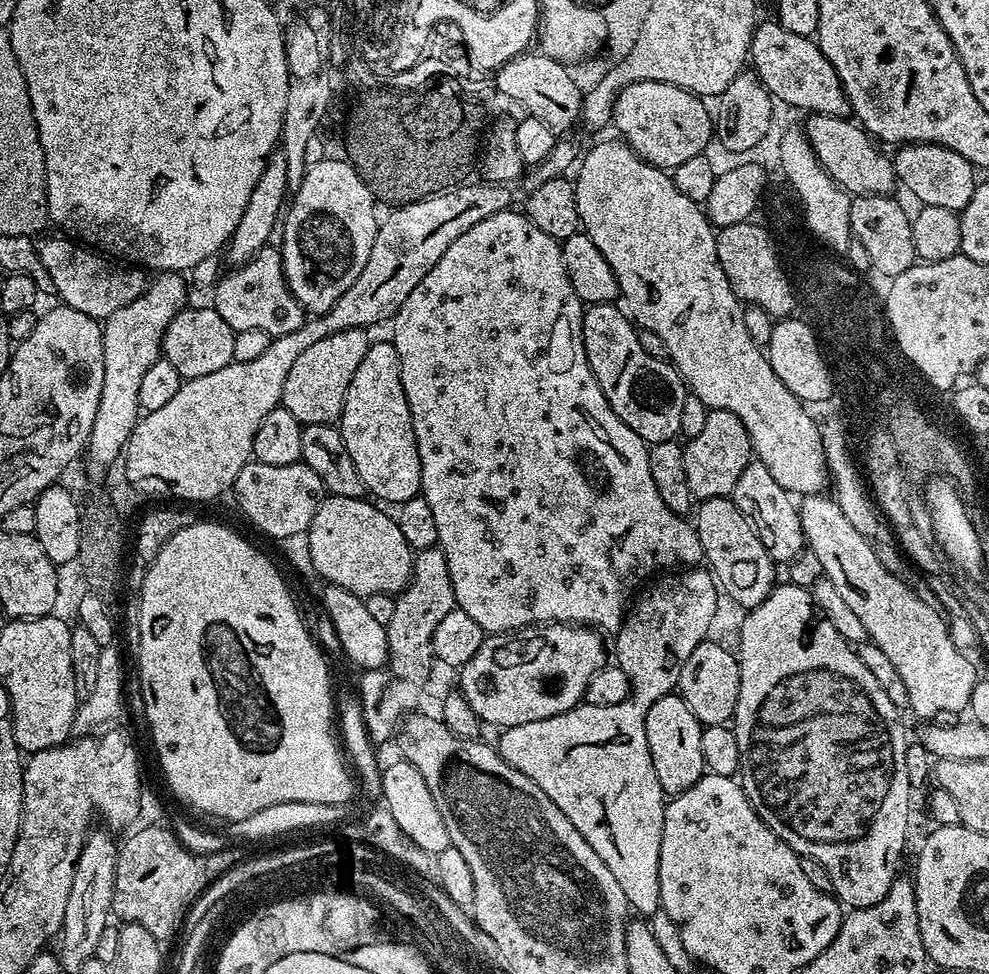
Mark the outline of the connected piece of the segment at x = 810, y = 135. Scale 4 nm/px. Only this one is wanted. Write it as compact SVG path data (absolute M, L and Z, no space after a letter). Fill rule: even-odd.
M809 115L806 135L818 162L834 178L845 192L870 196L873 194L888 194L897 183L896 171L892 168L892 161L886 155L883 156L859 123L843 116L817 116ZM852 123L852 124L851 124ZM873 144L873 145L872 145Z

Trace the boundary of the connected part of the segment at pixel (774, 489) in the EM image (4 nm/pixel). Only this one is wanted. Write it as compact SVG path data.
M753 458L746 470L742 470L730 499L734 506L738 506L738 510L742 510L744 517L759 529L760 541L764 543L770 558L777 565L787 565L788 561L794 558L794 554L806 547L800 509L793 493L787 492L782 486L778 486L778 482L774 482L770 470L766 470L761 460Z

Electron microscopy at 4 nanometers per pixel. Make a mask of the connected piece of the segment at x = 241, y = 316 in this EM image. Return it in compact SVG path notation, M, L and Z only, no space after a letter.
M265 246L243 264L228 271L232 272L225 271L211 289L210 304L236 333L260 330L275 338L297 332L304 325L306 313L288 288L279 247Z

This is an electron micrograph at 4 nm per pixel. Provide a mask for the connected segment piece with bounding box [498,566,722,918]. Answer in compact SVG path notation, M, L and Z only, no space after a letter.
M692 566L660 579L655 581L657 584L653 588L646 589L644 593L641 591L635 597L615 633L616 652L624 656L619 657L618 663L630 681L627 698L618 702L618 706L594 706L581 702L562 714L554 714L554 718L542 718L542 722L522 722L522 726L503 729L499 733L498 743L503 760L514 766L514 770L526 774L526 778L535 782L542 794L546 794L546 798L550 798L550 802L554 802L554 806L558 806L558 810L570 818L570 822L574 822L574 830L578 830L578 834L590 842L594 854L606 862L606 870L610 870L618 886L622 886L629 909L644 918L661 911L658 862L666 803L666 794L658 782L658 774L654 774L654 762L650 762L650 746L646 742L646 710L650 710L655 700L673 691L674 682L680 679L684 657L709 635L708 627L716 616L716 603L722 600L718 585L707 567Z

